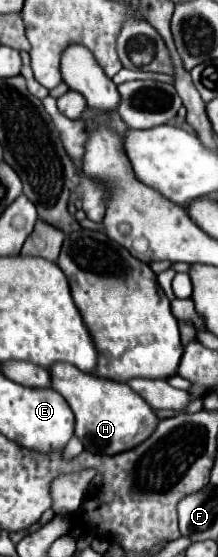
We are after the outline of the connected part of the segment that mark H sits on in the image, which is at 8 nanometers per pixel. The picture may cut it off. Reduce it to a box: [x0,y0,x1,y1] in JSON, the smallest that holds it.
[49,363,159,455]

